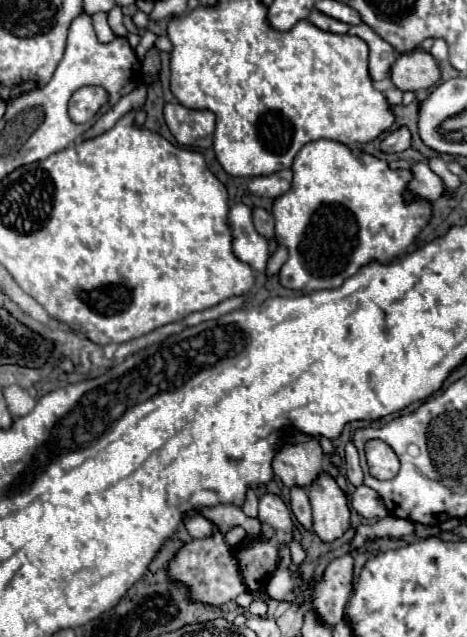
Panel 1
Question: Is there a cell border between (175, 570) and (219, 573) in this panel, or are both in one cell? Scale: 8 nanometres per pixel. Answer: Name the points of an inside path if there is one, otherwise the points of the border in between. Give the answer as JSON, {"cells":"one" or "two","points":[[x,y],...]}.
{"cells":"one","points":[[197,571]]}

